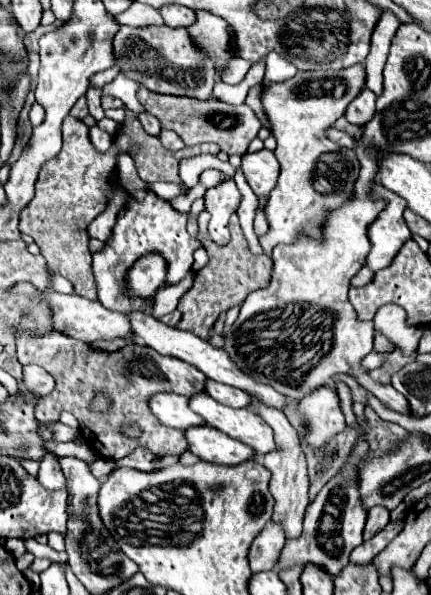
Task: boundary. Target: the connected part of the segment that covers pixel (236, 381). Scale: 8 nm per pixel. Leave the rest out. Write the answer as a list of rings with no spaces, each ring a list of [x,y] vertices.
[[[130,313],[130,321],[132,321],[132,327],[136,329],[136,335],[140,337],[140,343],[144,343],[144,345],[156,349],[156,351],[162,353],[162,355],[178,357],[178,359],[182,359],[182,361],[186,361],[186,363],[198,367],[198,369],[200,369],[202,373],[206,373],[210,379],[214,379],[214,381],[218,381],[218,383],[226,383],[226,385],[236,387],[236,389],[242,389],[242,391],[254,395],[260,403],[264,403],[264,405],[268,405],[268,407],[272,407],[272,409],[278,409],[278,411],[284,411],[284,409],[286,409],[288,401],[286,401],[286,397],[284,397],[282,393],[278,393],[272,385],[260,383],[260,381],[252,379],[250,375],[246,375],[246,373],[230,359],[230,355],[228,355],[224,349],[214,347],[210,341],[204,341],[204,339],[196,337],[192,331],[180,331],[180,329],[176,329],[176,327],[168,327],[168,325],[164,325],[162,321],[154,319],[154,317],[148,315],[148,313]]]

